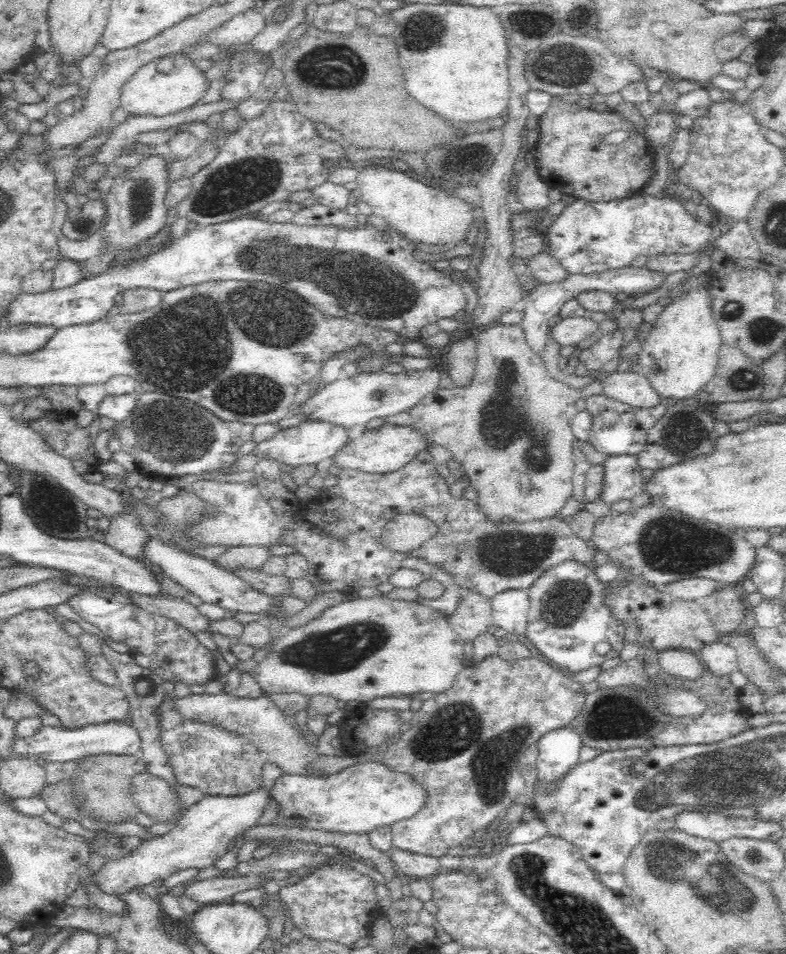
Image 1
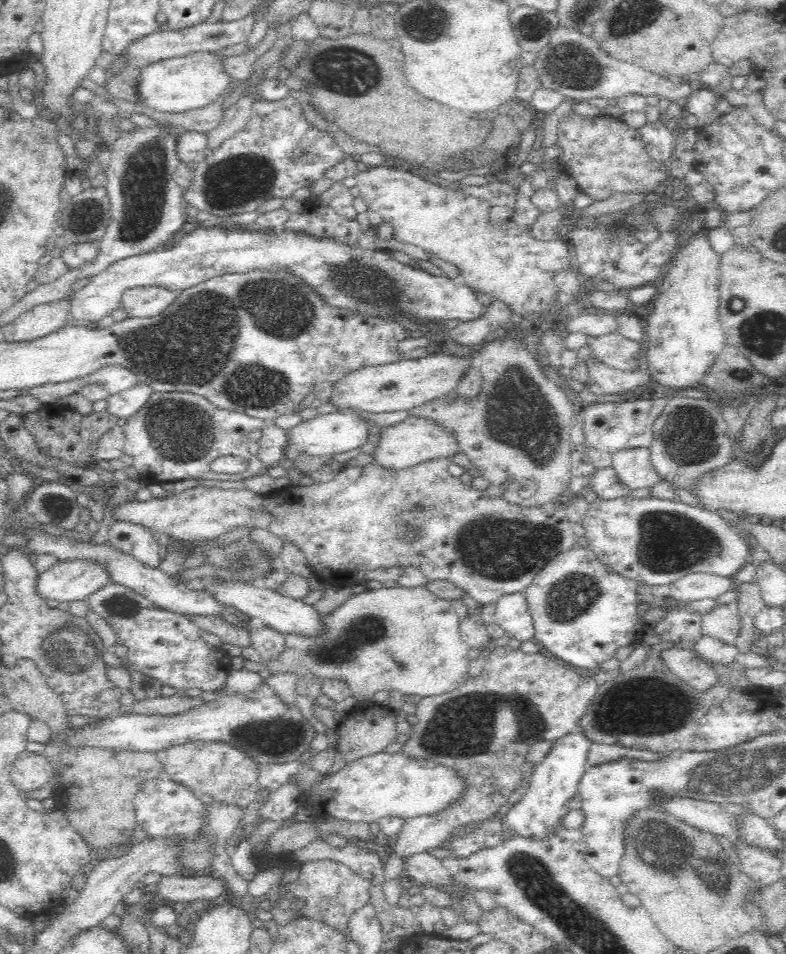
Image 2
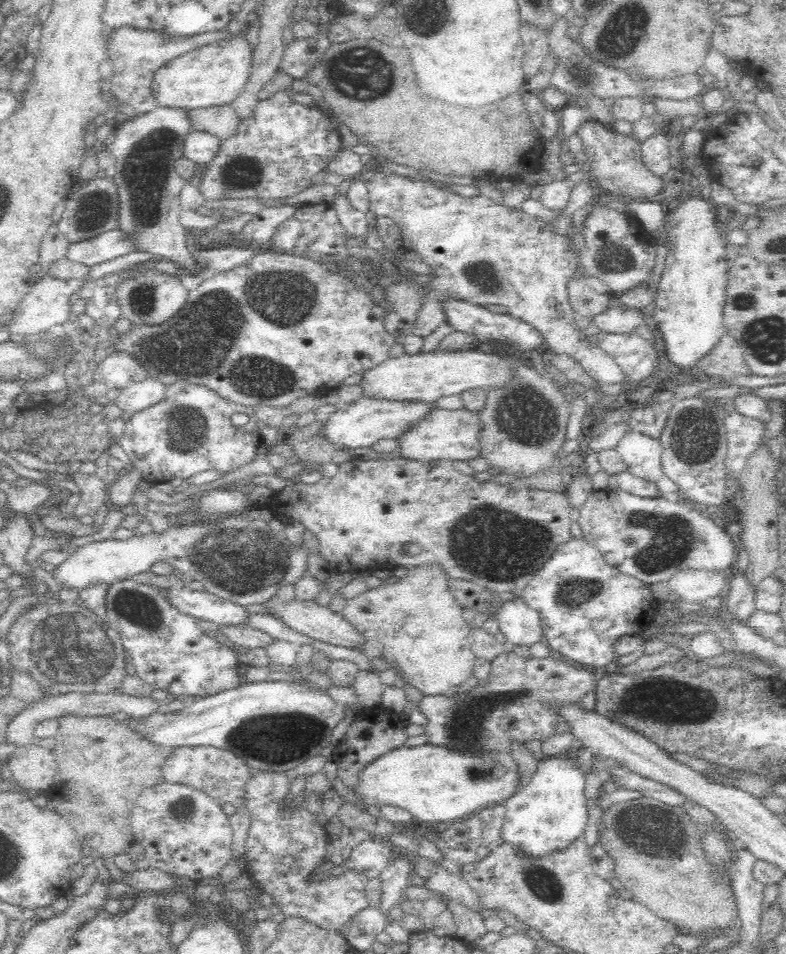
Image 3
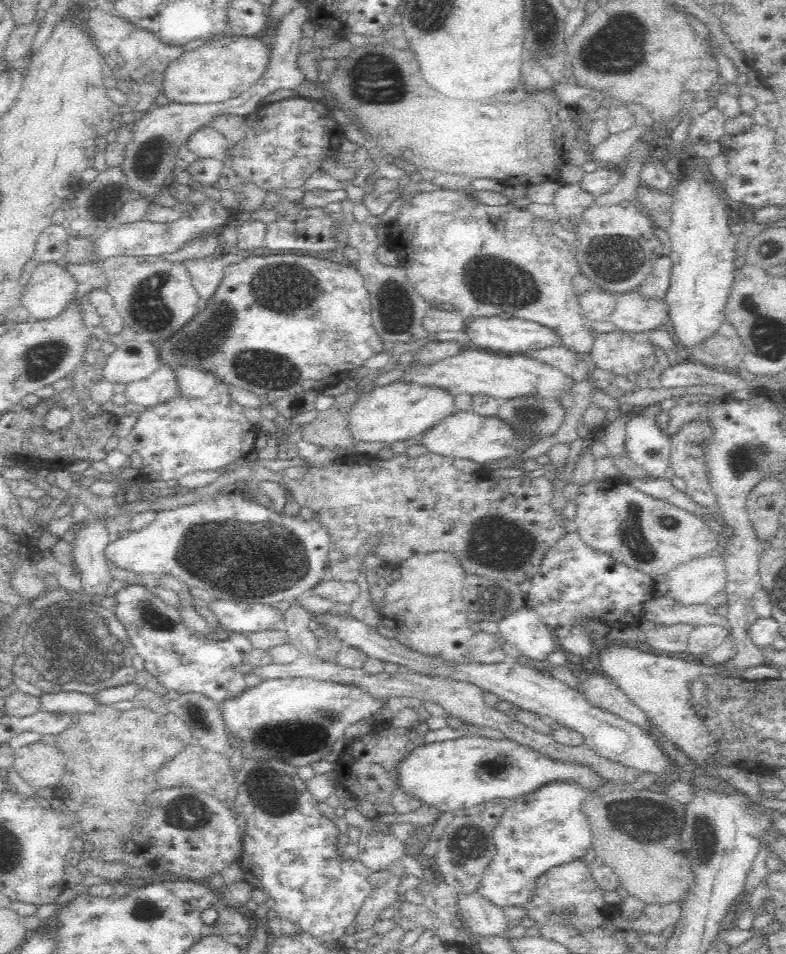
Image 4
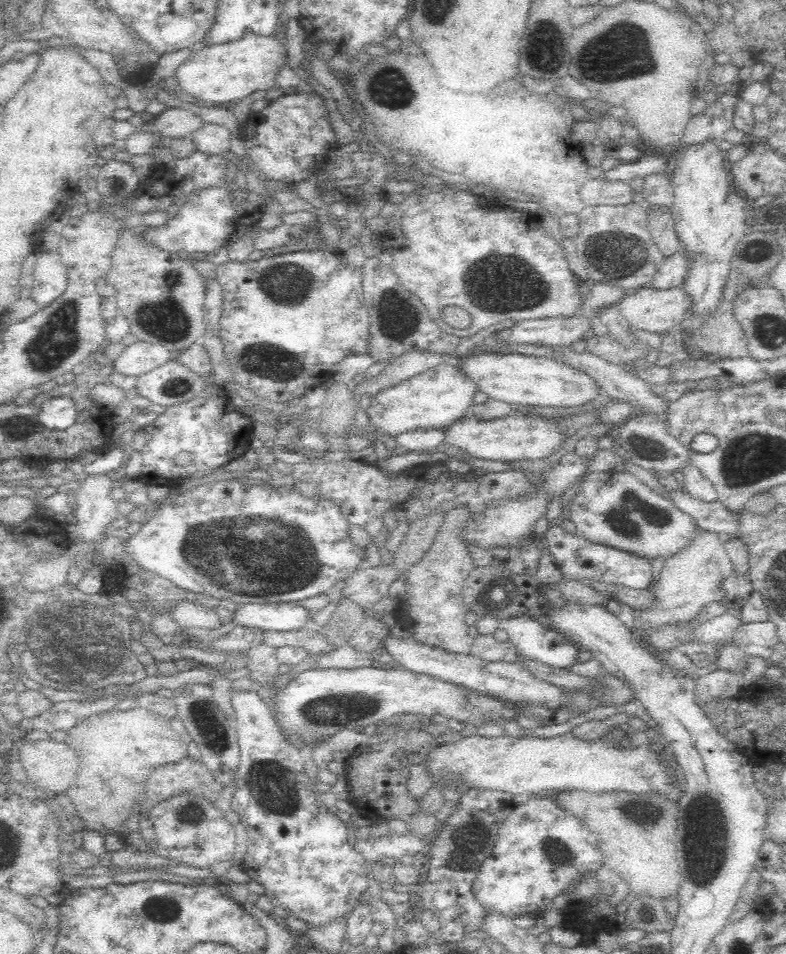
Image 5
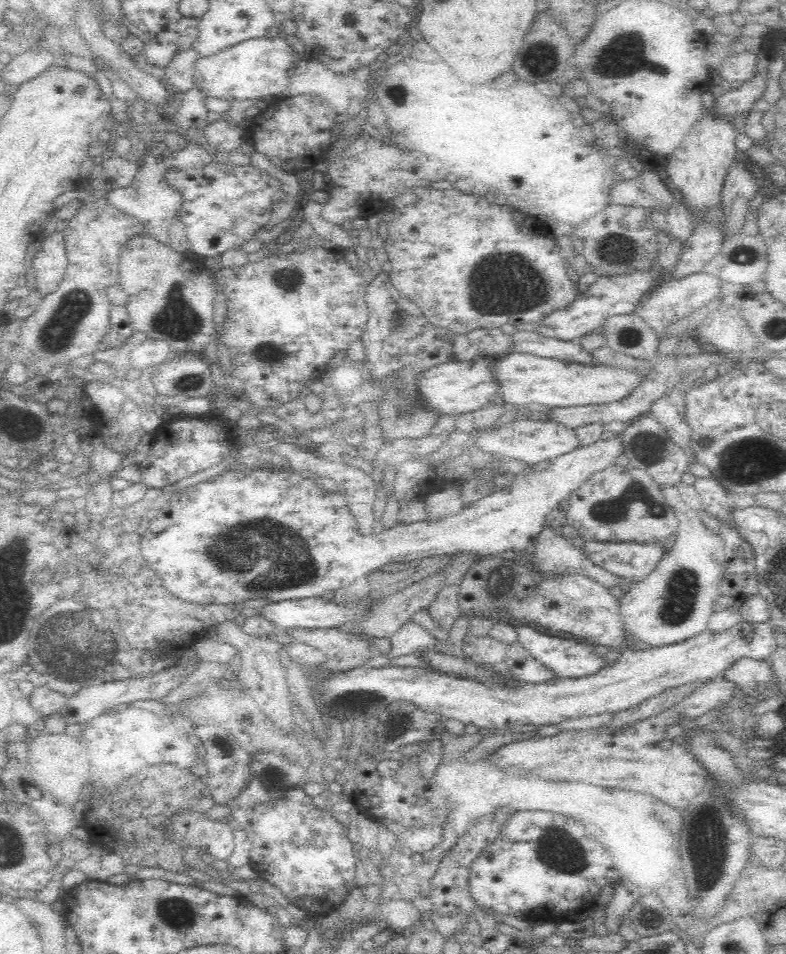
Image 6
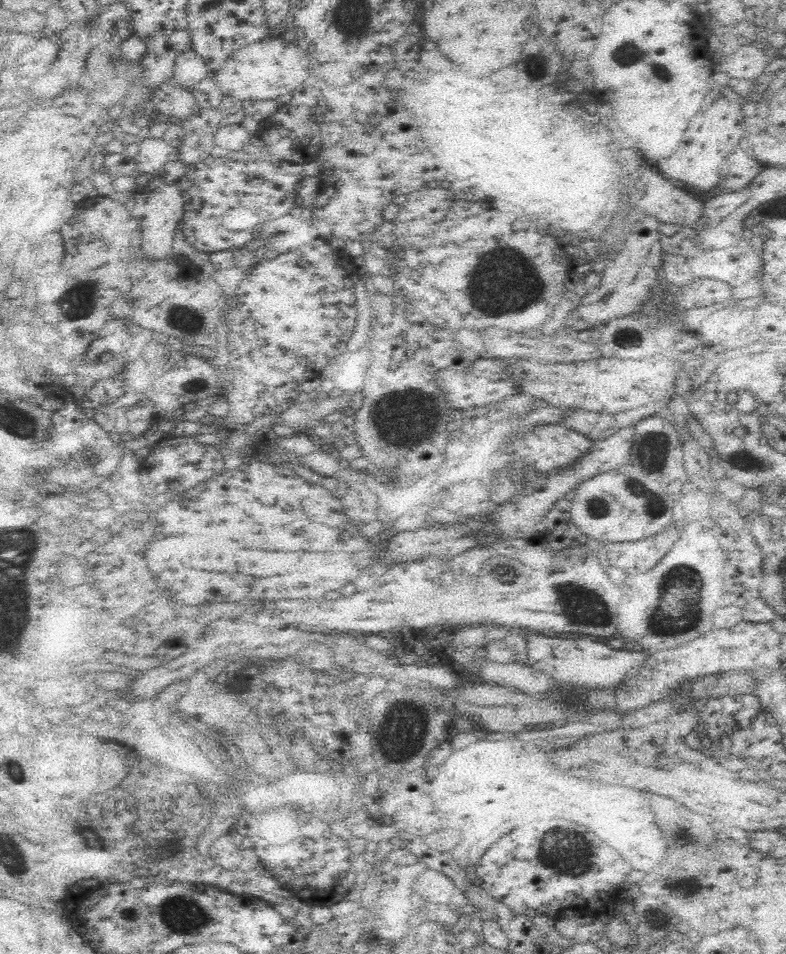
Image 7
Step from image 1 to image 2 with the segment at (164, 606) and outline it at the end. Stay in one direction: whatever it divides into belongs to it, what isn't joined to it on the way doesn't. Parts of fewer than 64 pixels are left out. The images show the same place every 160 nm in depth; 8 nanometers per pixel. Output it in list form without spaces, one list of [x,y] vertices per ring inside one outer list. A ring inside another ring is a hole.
[[[191,616],[191,619],[198,624],[200,629],[218,636],[220,643],[232,644],[242,649],[252,646],[252,635],[244,626],[228,623],[222,617]]]

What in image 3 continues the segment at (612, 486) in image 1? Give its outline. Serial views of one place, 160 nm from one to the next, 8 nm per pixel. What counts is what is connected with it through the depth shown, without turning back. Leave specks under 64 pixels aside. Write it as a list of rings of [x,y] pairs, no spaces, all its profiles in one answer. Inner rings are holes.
[[[630,428],[623,434],[615,450],[624,459],[624,462],[628,464],[629,471],[632,474],[652,482],[657,482],[662,477],[663,464],[661,457],[664,454],[664,447],[662,447],[662,442],[659,438],[654,438],[645,432]]]

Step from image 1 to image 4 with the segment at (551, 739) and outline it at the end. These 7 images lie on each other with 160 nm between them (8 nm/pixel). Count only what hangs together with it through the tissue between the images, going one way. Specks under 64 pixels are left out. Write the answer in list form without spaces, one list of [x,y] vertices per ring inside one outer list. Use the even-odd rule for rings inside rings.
[[[558,782],[558,784],[548,784],[540,790],[516,798],[494,827],[492,834],[495,842],[494,856],[488,860],[488,864],[482,872],[476,893],[500,908],[524,907],[537,893],[541,876],[544,876],[549,870],[556,869],[557,866],[582,861],[582,856],[593,848],[588,819],[580,810],[580,800],[586,798],[587,795],[582,788],[574,784]]]

